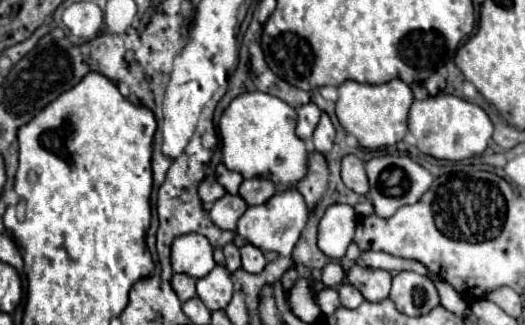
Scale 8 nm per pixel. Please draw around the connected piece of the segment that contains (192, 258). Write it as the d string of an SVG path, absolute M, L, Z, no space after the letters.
M187 234L175 238L171 246L173 272L189 274L191 278L203 278L215 268L213 248L201 234Z

